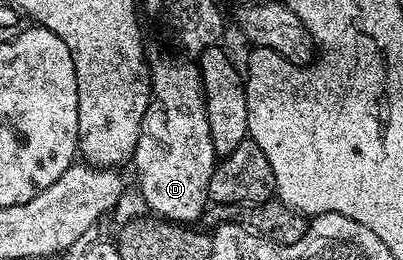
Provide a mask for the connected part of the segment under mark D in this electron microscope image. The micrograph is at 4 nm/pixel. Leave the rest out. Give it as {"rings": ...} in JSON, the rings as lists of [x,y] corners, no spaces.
{"rings":[[[150,51],[147,56],[147,63],[149,65],[149,78],[151,81],[151,95],[149,97],[149,105],[147,110],[141,116],[141,133],[137,139],[137,145],[133,151],[132,163],[137,164],[137,180],[141,183],[141,196],[145,199],[145,204],[150,213],[154,217],[162,220],[169,220],[175,224],[184,224],[186,226],[193,226],[204,217],[207,205],[210,203],[209,199],[209,183],[211,182],[211,174],[219,159],[216,152],[213,150],[213,143],[211,142],[211,126],[207,118],[207,110],[205,108],[205,87],[201,84],[201,69],[196,63],[188,64],[185,60],[168,60],[161,52]]]}

